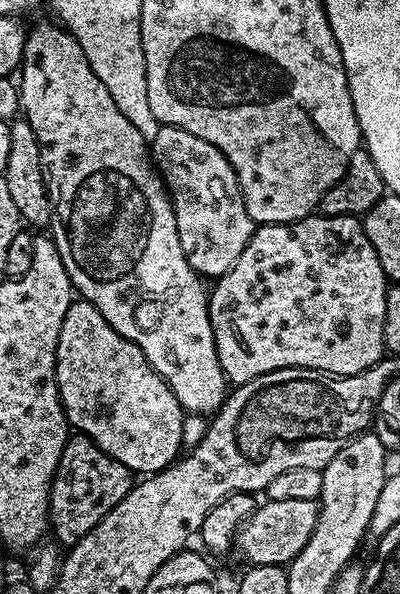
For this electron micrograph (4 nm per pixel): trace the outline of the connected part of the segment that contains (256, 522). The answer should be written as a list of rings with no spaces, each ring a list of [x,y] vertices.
[[[267,499],[263,504],[256,506],[255,512],[243,522],[243,526],[239,528],[239,534],[235,536],[235,547],[243,552],[248,560],[248,564],[254,565],[273,565],[278,563],[286,565],[291,562],[293,557],[297,557],[297,553],[301,553],[301,549],[305,549],[305,545],[309,541],[309,537],[313,533],[313,529],[317,525],[317,517],[319,516],[319,504],[316,500],[309,501],[273,501]]]

